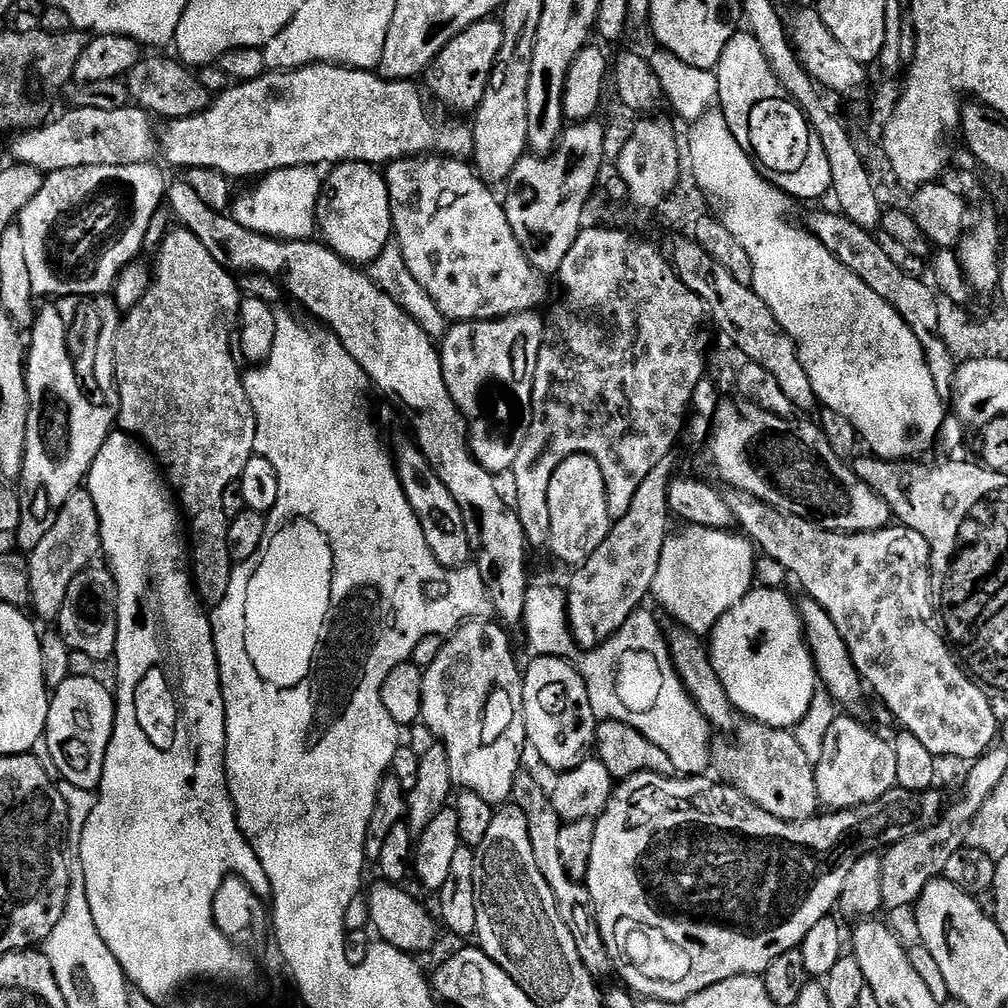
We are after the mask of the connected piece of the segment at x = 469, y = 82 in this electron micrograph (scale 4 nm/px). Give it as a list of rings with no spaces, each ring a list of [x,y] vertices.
[[[496,18],[479,20],[474,22],[474,26],[462,30],[462,34],[450,41],[429,66],[426,73],[429,88],[427,91],[441,96],[456,112],[475,113],[486,94],[486,86],[492,77],[494,62],[498,58],[498,50],[502,50],[503,37],[504,25]]]

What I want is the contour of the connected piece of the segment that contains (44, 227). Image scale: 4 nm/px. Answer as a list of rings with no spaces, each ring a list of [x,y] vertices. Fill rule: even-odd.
[[[82,166],[47,173],[42,189],[20,212],[16,220],[16,226],[22,230],[22,238],[25,239],[26,260],[27,264],[31,266],[31,290],[35,297],[50,296],[46,298],[54,298],[52,296],[56,294],[66,294],[69,292],[71,285],[67,281],[62,280],[61,275],[55,270],[55,267],[53,270],[48,262],[48,242],[51,243],[52,240],[52,234],[50,232],[52,221],[61,209],[68,208],[69,204],[72,204],[73,201],[80,200],[82,196],[92,194],[92,188],[96,188],[96,184],[100,184],[100,180],[108,180],[108,176],[112,176],[112,172],[116,172],[116,166]]]

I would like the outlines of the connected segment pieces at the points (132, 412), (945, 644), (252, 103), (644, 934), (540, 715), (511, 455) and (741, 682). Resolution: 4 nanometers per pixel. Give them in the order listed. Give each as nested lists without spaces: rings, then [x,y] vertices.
[[[195,242],[162,245],[160,248],[160,262],[156,268],[154,266],[154,270],[154,279],[152,285],[148,287],[148,293],[133,308],[127,309],[119,330],[119,339],[116,345],[116,387],[120,390],[118,424],[123,431],[143,441],[150,449],[152,455],[166,469],[166,479],[169,485],[178,493],[178,500],[182,505],[183,515],[190,525],[190,544],[194,549],[190,556],[190,571],[196,585],[196,592],[200,595],[200,599],[204,601],[205,605],[215,606],[226,598],[234,567],[232,556],[228,553],[230,516],[229,513],[224,513],[224,491],[231,484],[233,487],[239,481],[246,462],[250,462],[250,458],[256,450],[256,415],[248,397],[245,377],[242,372],[240,376],[240,368],[236,365],[235,358],[232,357],[232,348],[234,352],[234,329],[237,327],[240,314],[242,288],[238,283],[237,277],[229,269],[225,268],[223,264],[214,262],[214,257],[211,256],[210,250],[206,250],[206,246]]]
[[[735,490],[729,491],[727,493],[727,498],[728,505],[732,510],[733,519],[744,527],[744,529],[742,529],[743,535],[751,540],[753,545],[755,545],[763,555],[774,558],[778,562],[782,562],[785,573],[787,573],[791,579],[793,576],[793,578],[808,591],[805,592],[807,599],[818,602],[818,606],[822,606],[822,610],[826,610],[826,614],[830,614],[834,626],[838,626],[838,634],[842,634],[842,638],[850,650],[850,658],[854,662],[856,669],[859,670],[861,680],[864,681],[865,685],[867,685],[871,691],[873,688],[873,690],[880,695],[881,702],[896,715],[897,722],[901,724],[899,727],[903,729],[903,731],[914,734],[914,736],[918,738],[918,741],[922,742],[922,746],[926,746],[926,749],[930,750],[930,754],[934,757],[953,755],[962,762],[974,762],[997,743],[996,712],[992,709],[991,702],[988,701],[989,693],[985,691],[979,683],[974,682],[971,675],[966,674],[965,669],[958,663],[949,641],[942,635],[941,629],[937,627],[937,625],[937,629],[932,625],[932,616],[934,620],[932,559],[928,553],[928,543],[926,542],[926,538],[922,538],[922,534],[918,534],[914,530],[903,526],[877,528],[874,532],[829,532],[827,528],[820,527],[815,520],[810,520],[807,516],[790,516],[787,512],[780,512],[777,508],[768,507],[767,504],[763,504],[758,498],[754,498],[745,492],[737,492]]]
[[[309,64],[306,68],[294,68],[290,72],[277,72],[275,70],[265,71],[264,75],[259,76],[257,80],[251,80],[250,82],[246,82],[245,84],[237,83],[235,86],[228,86],[232,88],[228,88],[225,90],[221,96],[217,95],[215,99],[212,101],[212,105],[208,107],[208,109],[204,112],[199,112],[196,116],[187,116],[186,118],[182,118],[181,120],[171,121],[167,125],[168,129],[163,129],[162,132],[162,156],[164,152],[164,156],[169,160],[170,163],[173,164],[176,168],[181,168],[181,170],[187,170],[189,168],[216,168],[222,173],[222,175],[227,176],[229,178],[237,178],[236,176],[256,176],[255,178],[263,178],[268,175],[269,172],[277,172],[278,170],[282,170],[283,168],[307,168],[309,166],[321,166],[320,164],[328,163],[328,166],[335,166],[337,164],[343,164],[349,160],[353,160],[354,162],[362,162],[363,164],[370,164],[373,166],[387,166],[392,163],[394,160],[402,160],[405,156],[411,156],[413,154],[432,154],[432,153],[440,153],[446,156],[451,156],[453,158],[468,158],[473,155],[475,150],[475,142],[472,137],[471,127],[467,123],[459,124],[456,120],[436,120],[436,116],[432,112],[428,112],[428,108],[424,105],[424,96],[425,93],[422,91],[420,93],[419,83],[410,81],[410,80],[386,80],[383,76],[377,74],[372,70],[357,70],[355,68],[346,68],[343,66],[337,66],[335,64]]]
[[[643,772],[615,785],[610,802],[601,816],[595,819],[594,850],[590,850],[590,870],[586,887],[592,906],[596,913],[596,925],[600,927],[602,938],[606,942],[606,950],[612,959],[615,975],[625,980],[623,983],[637,997],[644,1000],[661,1000],[666,1006],[679,1006],[686,998],[714,986],[718,982],[726,982],[726,978],[735,976],[760,976],[782,954],[800,947],[800,943],[810,934],[810,930],[822,918],[833,915],[839,905],[842,886],[846,877],[858,858],[875,853],[880,840],[884,846],[897,844],[935,824],[940,813],[946,807],[946,800],[939,796],[940,792],[929,790],[924,792],[908,792],[893,790],[880,800],[863,804],[857,808],[845,808],[831,814],[817,814],[802,822],[788,822],[782,818],[774,818],[774,814],[766,814],[754,802],[750,802],[737,788],[730,784],[708,780],[709,778],[677,778],[676,776],[659,776],[653,772]]]
[[[537,656],[529,659],[527,668],[523,669],[524,678],[524,717],[528,731],[530,748],[540,755],[540,760],[548,768],[553,768],[556,774],[566,772],[569,768],[576,768],[585,759],[587,750],[593,743],[598,723],[596,715],[590,710],[588,687],[576,669],[575,663],[563,660],[560,656]]]
[[[539,311],[519,312],[503,316],[501,320],[466,320],[447,329],[440,348],[440,361],[446,386],[468,424],[468,449],[474,459],[490,473],[511,473],[518,458],[521,439],[530,423],[532,383],[536,373],[536,359],[546,323]]]
[[[753,587],[712,627],[710,633],[710,651],[714,674],[726,690],[733,709],[744,715],[749,721],[765,724],[771,728],[795,729],[804,724],[806,710],[818,690],[816,663],[812,660],[812,651],[804,637],[804,624],[800,621],[800,609],[797,601],[784,593],[783,587]]]

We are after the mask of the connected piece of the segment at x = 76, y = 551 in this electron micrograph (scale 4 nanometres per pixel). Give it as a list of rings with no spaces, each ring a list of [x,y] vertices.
[[[81,488],[67,499],[62,510],[59,512],[58,518],[54,522],[54,526],[50,528],[50,533],[42,538],[42,542],[35,547],[29,555],[28,569],[30,570],[30,582],[32,586],[32,602],[31,607],[36,608],[36,612],[44,620],[55,621],[59,617],[62,606],[67,600],[67,594],[70,590],[70,582],[83,572],[85,568],[93,563],[92,560],[97,555],[101,555],[102,545],[100,542],[100,519],[98,518],[98,510],[94,504],[94,498],[87,489]]]

